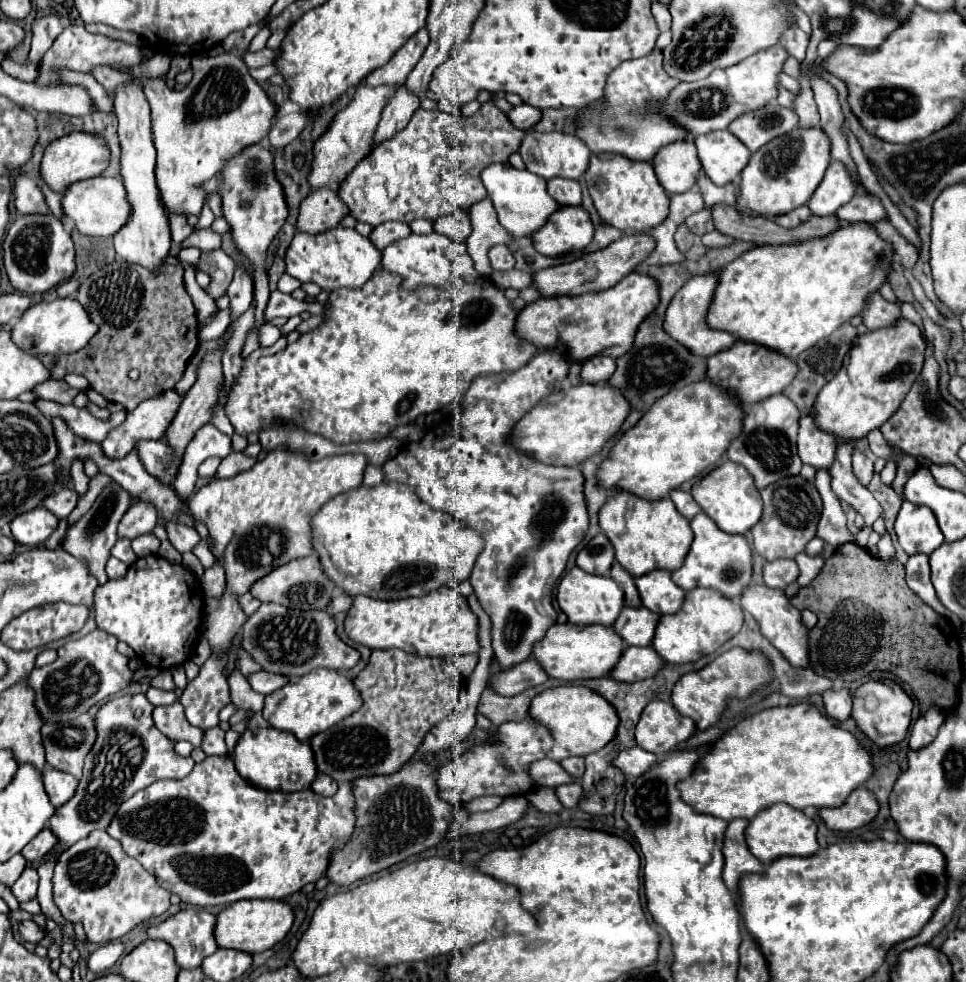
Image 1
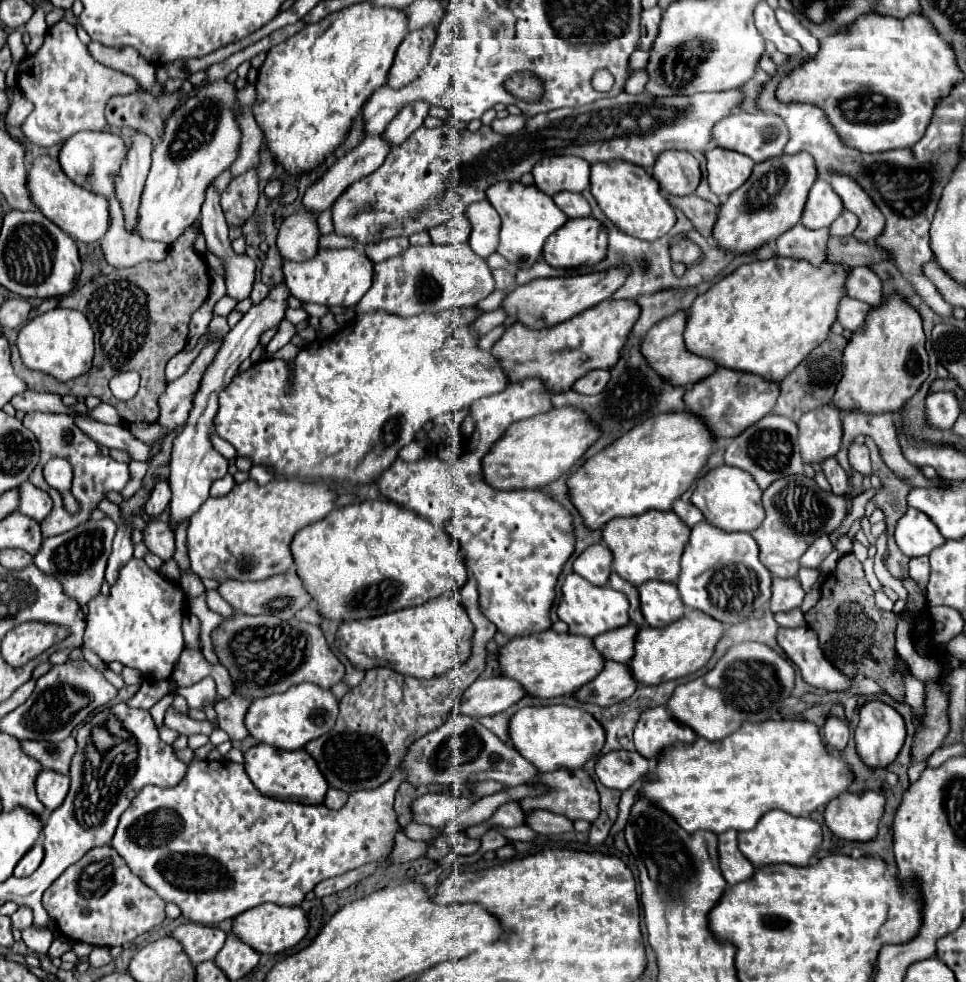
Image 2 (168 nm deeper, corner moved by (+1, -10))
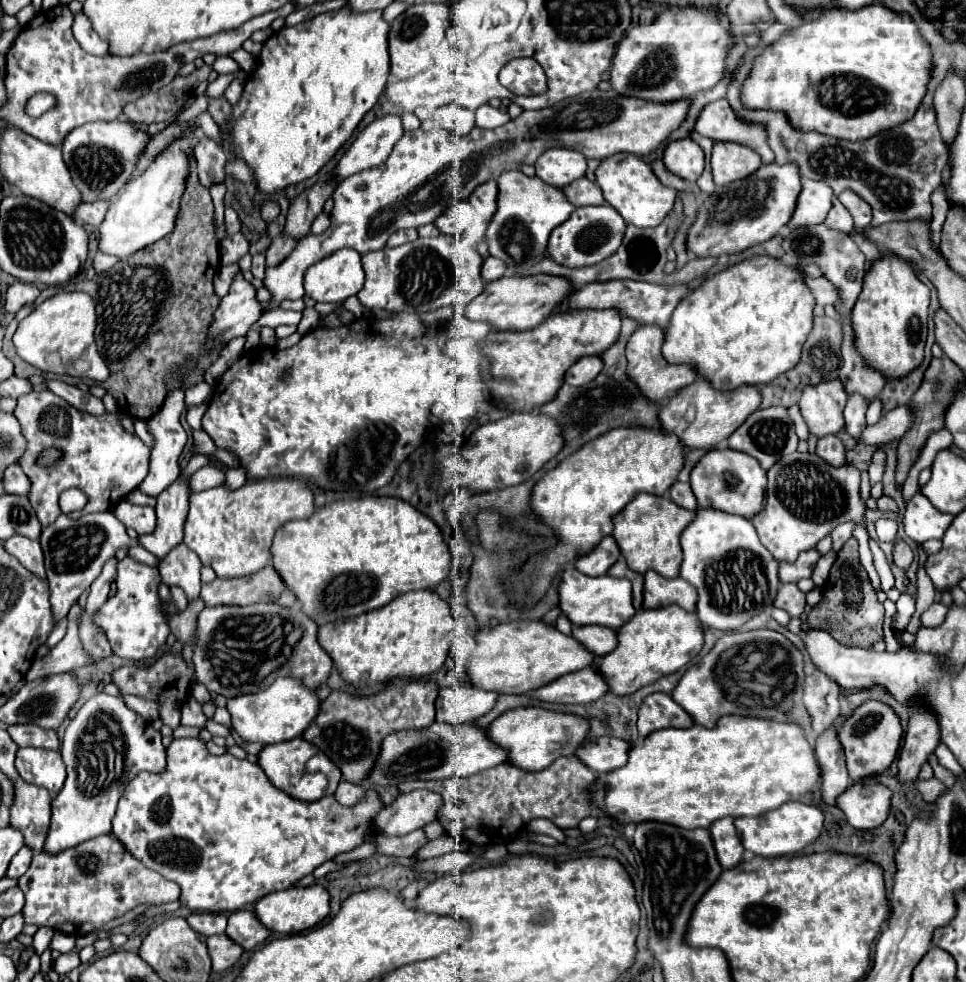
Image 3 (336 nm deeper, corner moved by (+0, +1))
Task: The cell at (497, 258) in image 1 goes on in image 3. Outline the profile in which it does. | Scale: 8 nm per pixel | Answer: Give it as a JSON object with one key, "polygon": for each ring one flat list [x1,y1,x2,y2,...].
{"polygon":[[487,257,485,263,483,263,483,279,485,281,495,281,495,279,501,279,505,275,505,263,501,259,495,259,495,257]]}

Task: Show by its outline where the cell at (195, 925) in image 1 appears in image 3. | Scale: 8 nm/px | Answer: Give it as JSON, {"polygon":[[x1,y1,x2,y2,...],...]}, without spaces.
{"polygon":[[191,913,187,917,187,923,193,931,197,931,203,937,221,935,227,927,227,915,223,913]]}

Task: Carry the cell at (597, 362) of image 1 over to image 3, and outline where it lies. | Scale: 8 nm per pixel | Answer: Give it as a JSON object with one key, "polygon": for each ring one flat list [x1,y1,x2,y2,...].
{"polygon":[[581,357,565,375,565,383,569,385,585,385,591,383,603,369,603,363,599,357]]}

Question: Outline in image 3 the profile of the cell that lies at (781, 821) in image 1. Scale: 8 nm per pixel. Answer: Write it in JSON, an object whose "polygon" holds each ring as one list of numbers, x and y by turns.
{"polygon":[[789,801,759,817,739,817,735,819,735,827,739,831,739,839,743,847,753,855,761,855,761,857,795,855,819,837,823,829,823,813,813,805,805,805,801,801]]}

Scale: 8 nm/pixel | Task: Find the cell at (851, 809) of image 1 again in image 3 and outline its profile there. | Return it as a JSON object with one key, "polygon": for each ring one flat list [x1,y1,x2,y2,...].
{"polygon":[[875,779,853,783,837,797,837,807,845,813,847,823,855,829,875,829,887,815,891,805,891,791]]}

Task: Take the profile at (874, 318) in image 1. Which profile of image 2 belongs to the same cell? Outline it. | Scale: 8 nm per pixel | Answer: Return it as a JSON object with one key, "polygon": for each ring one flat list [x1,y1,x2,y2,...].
{"polygon":[[842,296,842,302,838,304,838,312,836,312,836,322,840,322,846,330,856,330,864,322,868,310,870,306,866,302]]}

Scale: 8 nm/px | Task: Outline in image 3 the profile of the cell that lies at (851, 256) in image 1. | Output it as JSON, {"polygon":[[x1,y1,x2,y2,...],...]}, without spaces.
{"polygon":[[757,255,707,277,695,291,679,301,671,315,671,323,665,329,661,353,669,363,697,365,699,375,723,391,743,383,765,385,799,363,801,347,813,329,813,307,815,297,795,265,785,265,771,255]]}

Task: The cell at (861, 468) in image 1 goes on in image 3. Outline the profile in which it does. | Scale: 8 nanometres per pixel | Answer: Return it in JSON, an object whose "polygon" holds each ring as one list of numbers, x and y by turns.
{"polygon":[[849,395,849,401,847,401,843,411,845,429,856,441,866,427,867,408,868,403,861,395]]}

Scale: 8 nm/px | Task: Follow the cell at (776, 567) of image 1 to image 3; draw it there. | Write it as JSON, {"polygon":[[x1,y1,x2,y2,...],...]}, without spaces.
{"polygon":[[783,583,779,585,775,607,785,609,791,617,799,617,805,607,805,593,797,587,797,583]]}

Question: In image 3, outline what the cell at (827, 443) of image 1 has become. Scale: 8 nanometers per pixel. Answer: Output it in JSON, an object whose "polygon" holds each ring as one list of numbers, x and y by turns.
{"polygon":[[839,379,803,389,799,409,811,435,815,435,817,439,821,439,823,435,837,435,845,427,843,423,845,403,847,393]]}

